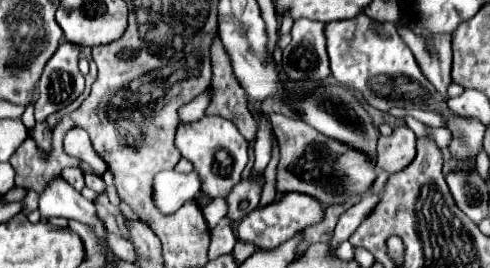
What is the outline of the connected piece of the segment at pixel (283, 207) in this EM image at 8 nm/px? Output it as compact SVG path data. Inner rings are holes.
M287 192L287 194L281 194L281 198L273 200L271 204L257 206L251 214L247 214L237 226L237 240L251 242L259 250L273 250L273 248L279 248L283 242L291 240L295 234L303 232L305 228L319 224L323 218L325 218L325 206L319 200L307 194Z

